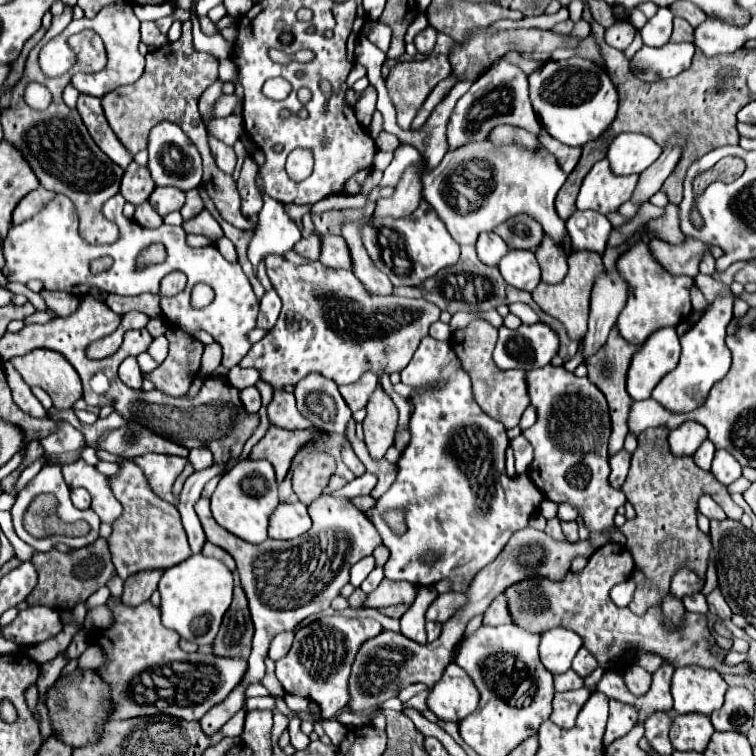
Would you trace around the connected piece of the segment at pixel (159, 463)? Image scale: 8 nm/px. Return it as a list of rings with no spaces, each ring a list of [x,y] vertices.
[[[147,453],[147,455],[135,457],[133,461],[143,469],[145,477],[149,479],[149,485],[155,489],[155,493],[161,499],[165,499],[165,501],[174,505],[171,487],[173,487],[173,481],[177,479],[177,475],[180,475],[181,471],[185,469],[187,458]]]

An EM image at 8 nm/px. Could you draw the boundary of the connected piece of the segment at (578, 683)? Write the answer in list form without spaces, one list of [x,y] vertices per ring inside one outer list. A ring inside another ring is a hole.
[[[565,671],[563,675],[555,675],[555,691],[571,691],[571,689],[579,689],[583,687],[583,679],[573,671]]]

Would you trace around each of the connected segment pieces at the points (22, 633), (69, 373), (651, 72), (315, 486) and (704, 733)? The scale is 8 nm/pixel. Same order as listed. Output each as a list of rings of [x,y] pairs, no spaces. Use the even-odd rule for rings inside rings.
[[[33,605],[19,611],[17,619],[3,629],[3,635],[17,645],[37,645],[55,637],[61,629],[63,623],[57,611],[44,605]]]
[[[33,349],[29,355],[9,359],[27,385],[39,385],[53,399],[55,409],[71,409],[83,395],[75,367],[53,349]]]
[[[669,41],[663,47],[643,45],[631,59],[631,67],[641,81],[659,81],[659,79],[675,77],[685,69],[689,69],[693,53],[695,53],[693,43]]]
[[[307,445],[303,451],[301,463],[293,469],[293,491],[297,493],[303,505],[309,505],[317,499],[327,487],[329,479],[335,473],[335,459],[313,445]]]
[[[687,713],[673,719],[671,743],[677,751],[699,751],[703,753],[715,733],[711,721],[703,713]]]

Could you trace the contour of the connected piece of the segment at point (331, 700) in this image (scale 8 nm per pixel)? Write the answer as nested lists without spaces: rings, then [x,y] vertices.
[[[343,615],[321,617],[319,621],[295,631],[295,641],[285,659],[277,661],[277,679],[283,689],[291,695],[301,695],[317,705],[321,705],[321,717],[331,719],[349,703],[347,679],[351,673],[353,657],[361,645],[369,637],[375,637],[383,627],[369,617],[347,619]]]

